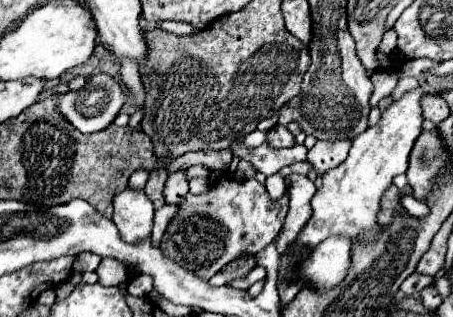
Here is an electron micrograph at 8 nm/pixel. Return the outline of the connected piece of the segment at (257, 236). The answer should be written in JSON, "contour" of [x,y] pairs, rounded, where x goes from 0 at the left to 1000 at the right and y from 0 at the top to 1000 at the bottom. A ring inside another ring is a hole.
{"contour":[[[499,546],[481,565],[481,584],[468,584],[464,603],[455,603],[455,615],[411,615],[362,729],[353,785],[366,792],[366,804],[389,811],[402,842],[464,880],[499,842],[499,830],[525,817],[525,804],[565,804],[596,773],[618,735],[631,672],[636,609],[605,634],[587,615],[587,590],[565,565],[530,571]]]}

